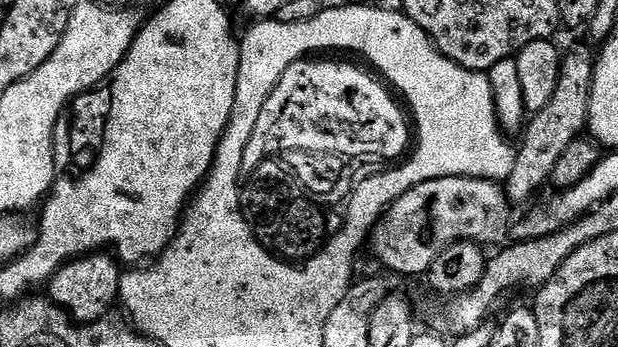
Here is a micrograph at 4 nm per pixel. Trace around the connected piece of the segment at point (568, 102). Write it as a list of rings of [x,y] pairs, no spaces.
[[[578,44],[569,54],[563,55],[558,88],[554,88],[550,104],[527,119],[522,137],[519,139],[521,142],[518,142],[514,172],[510,172],[506,183],[507,193],[513,199],[534,197],[543,188],[544,182],[546,186],[551,179],[554,164],[558,164],[562,152],[566,152],[566,148],[570,148],[570,144],[585,133],[596,61],[594,50],[584,44]]]

